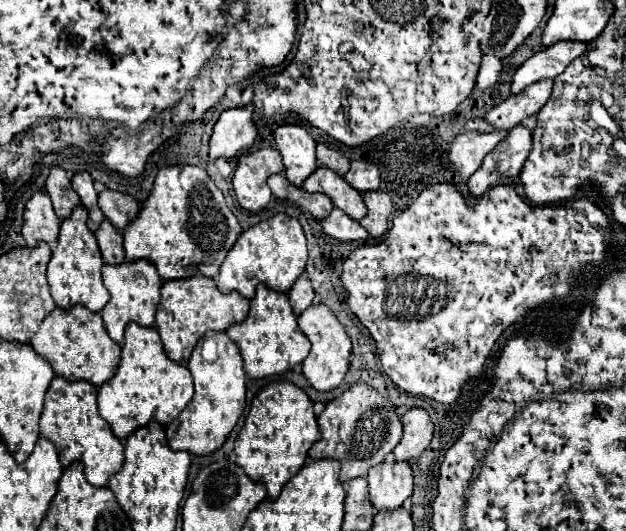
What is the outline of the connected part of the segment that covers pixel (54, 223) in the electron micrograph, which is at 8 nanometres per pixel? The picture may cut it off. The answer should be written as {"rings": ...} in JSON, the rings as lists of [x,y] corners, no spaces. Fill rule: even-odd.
{"rings":[[[35,192],[27,204],[25,204],[25,214],[23,214],[23,238],[27,246],[35,246],[39,240],[45,240],[51,248],[57,244],[57,234],[59,234],[59,224],[61,220],[53,212],[51,198],[47,192]]]}

